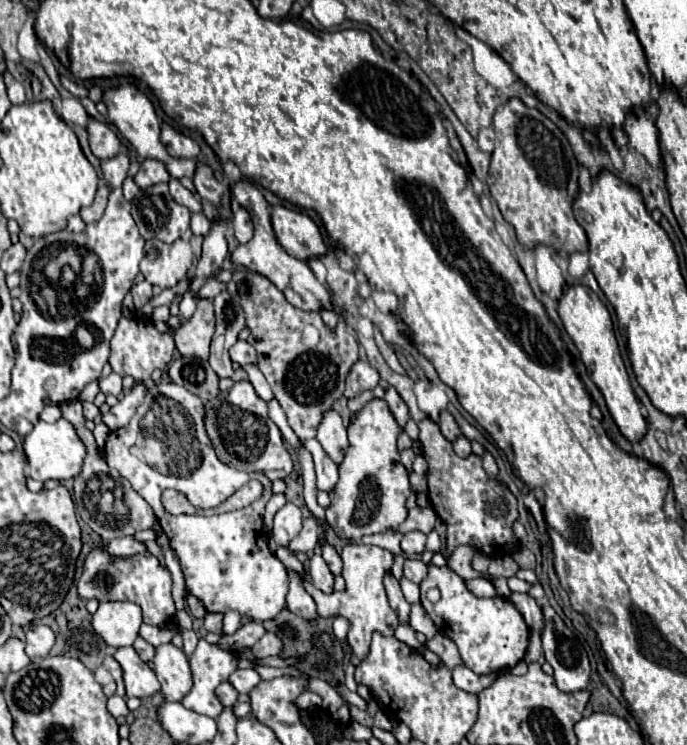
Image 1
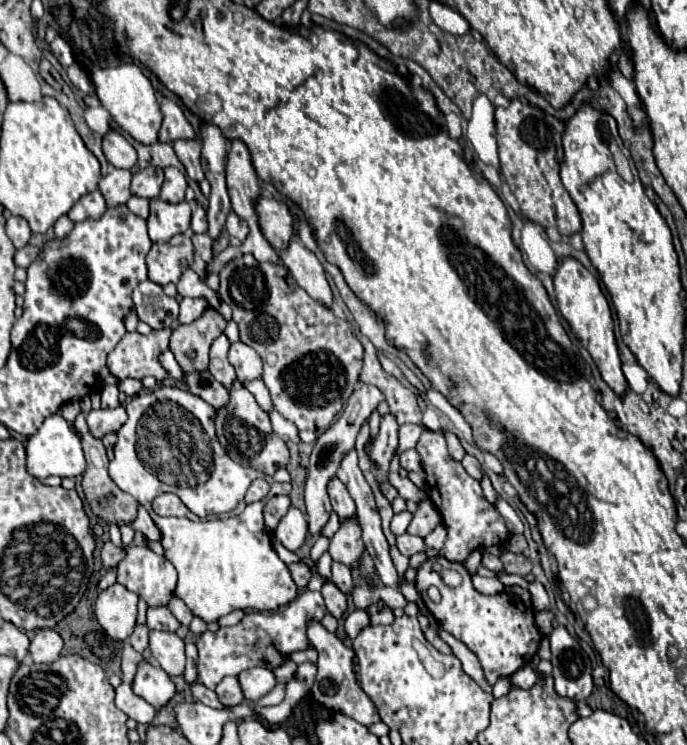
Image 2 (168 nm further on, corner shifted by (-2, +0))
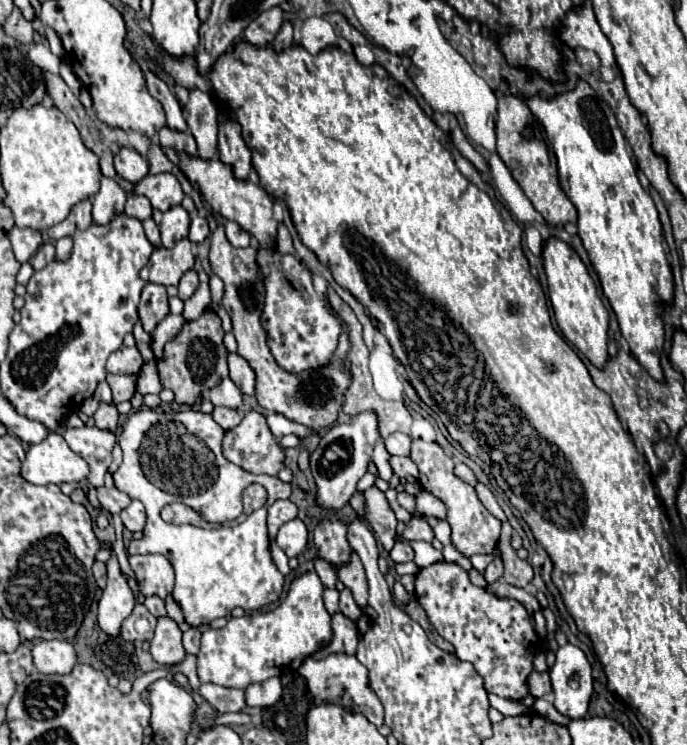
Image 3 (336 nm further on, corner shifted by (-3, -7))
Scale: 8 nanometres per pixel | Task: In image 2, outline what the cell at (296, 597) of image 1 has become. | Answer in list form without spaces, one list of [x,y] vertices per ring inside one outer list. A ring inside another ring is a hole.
[[[312,621],[308,625],[308,637],[312,647],[318,651],[318,673],[314,679],[312,695],[314,699],[324,705],[326,709],[342,711],[344,715],[352,717],[354,721],[362,725],[372,725],[380,719],[376,705],[372,699],[364,693],[364,689],[356,683],[356,673],[354,673],[354,651],[348,649],[334,633],[328,633],[318,621]]]

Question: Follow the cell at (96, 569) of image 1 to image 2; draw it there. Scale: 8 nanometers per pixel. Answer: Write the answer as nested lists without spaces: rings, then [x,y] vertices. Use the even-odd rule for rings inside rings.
[[[128,545],[128,547],[124,547],[124,553],[126,555],[118,565],[118,583],[126,585],[138,597],[146,599],[148,607],[152,607],[152,605],[168,605],[170,597],[174,595],[174,587],[176,587],[176,569],[174,569],[174,565],[164,555],[156,555],[148,547]]]

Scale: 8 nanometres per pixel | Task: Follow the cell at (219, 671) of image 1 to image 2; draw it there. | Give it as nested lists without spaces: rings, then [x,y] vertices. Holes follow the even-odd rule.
[[[290,563],[288,571],[292,579],[298,583],[298,595],[294,601],[284,605],[274,613],[244,613],[242,621],[232,627],[220,627],[218,631],[206,631],[196,641],[198,647],[198,675],[200,681],[214,689],[226,675],[240,675],[252,667],[266,667],[274,669],[282,665],[290,653],[304,651],[310,647],[306,627],[310,621],[320,621],[326,615],[324,599],[320,591],[310,591],[306,585],[310,581],[310,569],[302,563]]]

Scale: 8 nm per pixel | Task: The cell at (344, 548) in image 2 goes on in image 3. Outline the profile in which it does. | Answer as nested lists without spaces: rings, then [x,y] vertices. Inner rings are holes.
[[[353,552],[353,556],[349,558],[349,564],[341,564],[341,568],[337,568],[337,576],[353,592],[355,602],[361,608],[365,608],[367,606],[367,578],[365,578],[365,570],[357,552]]]

